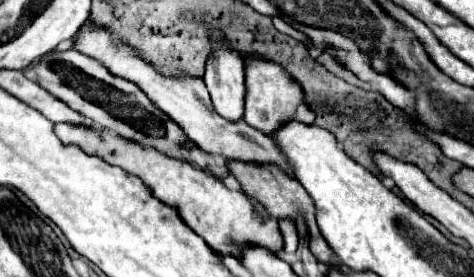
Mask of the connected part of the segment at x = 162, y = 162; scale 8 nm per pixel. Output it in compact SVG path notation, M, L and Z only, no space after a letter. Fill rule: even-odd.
M55 125L57 135L63 143L79 143L83 151L91 155L99 155L111 165L123 167L127 173L137 175L151 187L151 191L165 203L177 205L181 219L201 235L219 255L229 255L241 259L245 245L263 247L271 253L279 253L283 249L283 235L279 231L279 223L273 217L263 217L257 209L253 209L253 201L241 193L231 191L223 185L221 179L197 171L197 167L189 167L189 163L179 163L179 159L169 159L167 155L157 155L157 151L145 151L145 147L137 147L137 143L129 143L119 135L111 135L109 131L81 131L81 127Z

